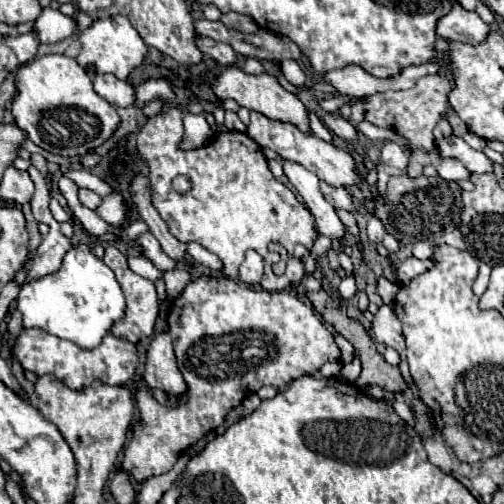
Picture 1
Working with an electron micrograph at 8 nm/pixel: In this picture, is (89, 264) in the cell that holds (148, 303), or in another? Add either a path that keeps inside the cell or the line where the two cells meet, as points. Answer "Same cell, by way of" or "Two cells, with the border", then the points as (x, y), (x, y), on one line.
Two cells, with the border (103, 260), (104, 264), (109, 266), (116, 275), (116, 280), (122, 287), (126, 301), (126, 311), (123, 318), (114, 322), (110, 331)

